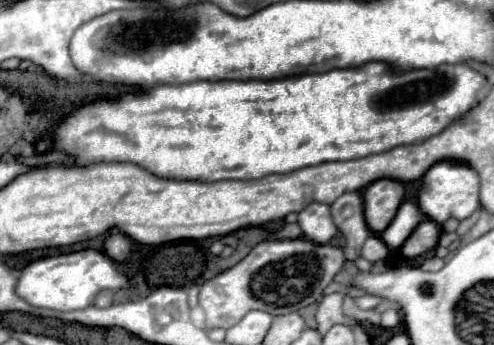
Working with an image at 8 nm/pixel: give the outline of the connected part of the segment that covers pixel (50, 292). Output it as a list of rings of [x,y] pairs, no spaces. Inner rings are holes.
[[[80,250],[72,254],[40,258],[24,266],[20,270],[16,294],[36,308],[68,312],[68,310],[80,310],[90,306],[94,296],[100,290],[120,290],[120,288],[126,288],[128,284],[130,280],[118,272],[112,258],[108,258],[104,252]]]

